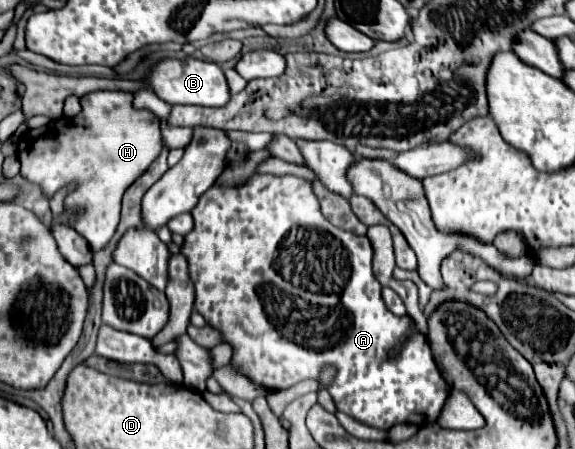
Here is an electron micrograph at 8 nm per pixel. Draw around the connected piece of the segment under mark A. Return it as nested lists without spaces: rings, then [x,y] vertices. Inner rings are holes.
[[[253,175],[247,183],[239,185],[239,187],[223,187],[223,185],[213,185],[207,193],[203,193],[203,197],[199,199],[199,203],[195,205],[195,209],[191,211],[195,227],[191,233],[185,235],[185,241],[181,245],[181,253],[187,257],[189,263],[189,275],[191,281],[195,285],[195,309],[205,317],[207,325],[217,329],[221,333],[223,343],[231,345],[233,349],[233,357],[231,357],[231,365],[241,371],[247,379],[251,379],[257,385],[263,385],[265,389],[287,389],[303,379],[317,379],[319,371],[325,363],[333,363],[337,365],[337,377],[329,387],[331,397],[335,399],[335,405],[339,411],[347,413],[349,417],[369,425],[369,427],[377,427],[377,429],[391,429],[397,423],[433,423],[437,421],[443,403],[449,395],[449,385],[445,383],[443,375],[439,373],[433,357],[431,357],[431,349],[425,341],[425,337],[421,333],[413,333],[409,337],[403,337],[409,329],[409,317],[397,317],[393,315],[383,299],[381,299],[381,285],[373,275],[371,269],[371,259],[373,259],[373,249],[367,237],[357,237],[349,231],[343,231],[335,225],[331,225],[319,209],[319,201],[313,193],[313,183],[299,179],[295,175],[283,175],[283,177],[275,177],[275,175]],[[395,345],[401,345],[399,357],[397,359],[389,359],[387,351]]]

